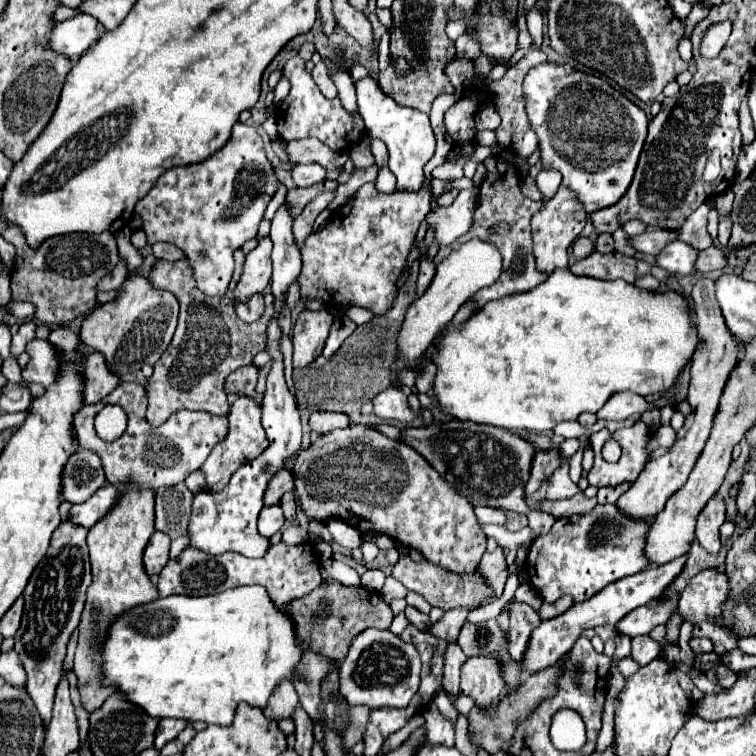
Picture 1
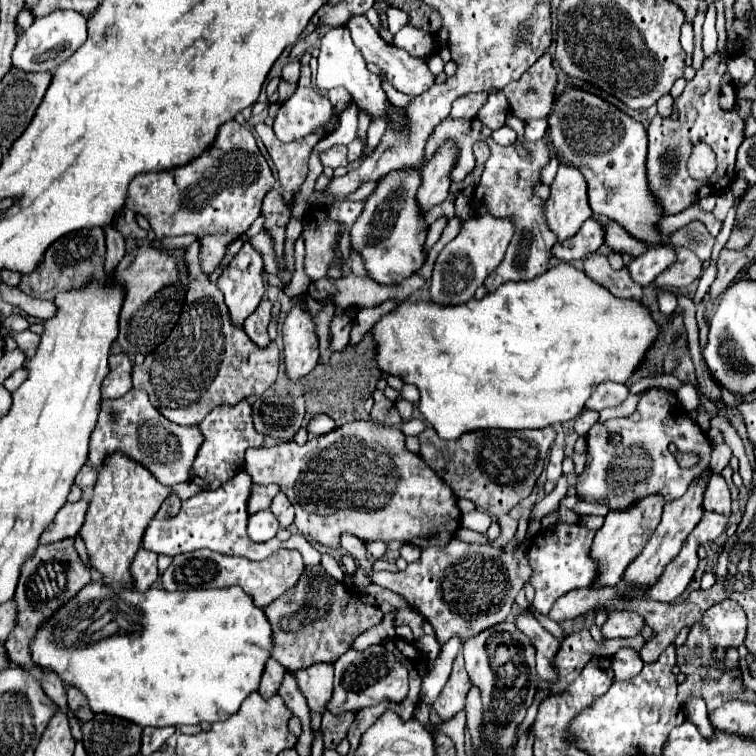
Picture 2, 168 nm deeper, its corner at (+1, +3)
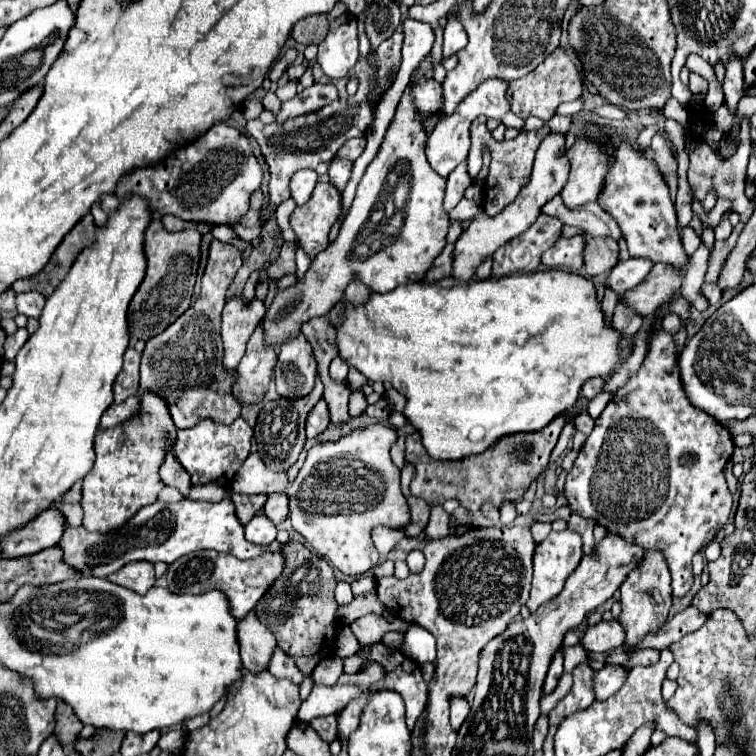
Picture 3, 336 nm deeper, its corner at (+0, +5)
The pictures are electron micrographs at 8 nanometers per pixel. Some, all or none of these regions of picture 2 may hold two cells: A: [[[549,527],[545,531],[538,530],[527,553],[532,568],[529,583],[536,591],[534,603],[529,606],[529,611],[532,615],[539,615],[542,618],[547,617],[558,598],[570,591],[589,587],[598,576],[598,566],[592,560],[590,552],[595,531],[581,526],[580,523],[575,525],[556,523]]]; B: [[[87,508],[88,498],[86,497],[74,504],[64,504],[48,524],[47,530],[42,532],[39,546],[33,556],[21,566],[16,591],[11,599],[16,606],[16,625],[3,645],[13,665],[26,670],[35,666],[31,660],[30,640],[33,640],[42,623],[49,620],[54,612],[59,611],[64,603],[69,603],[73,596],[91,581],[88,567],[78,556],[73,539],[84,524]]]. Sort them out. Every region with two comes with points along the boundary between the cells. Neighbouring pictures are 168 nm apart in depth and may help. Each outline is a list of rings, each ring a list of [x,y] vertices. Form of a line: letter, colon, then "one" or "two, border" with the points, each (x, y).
A: one
B: two, border (72, 538), (66, 537), (39, 545)

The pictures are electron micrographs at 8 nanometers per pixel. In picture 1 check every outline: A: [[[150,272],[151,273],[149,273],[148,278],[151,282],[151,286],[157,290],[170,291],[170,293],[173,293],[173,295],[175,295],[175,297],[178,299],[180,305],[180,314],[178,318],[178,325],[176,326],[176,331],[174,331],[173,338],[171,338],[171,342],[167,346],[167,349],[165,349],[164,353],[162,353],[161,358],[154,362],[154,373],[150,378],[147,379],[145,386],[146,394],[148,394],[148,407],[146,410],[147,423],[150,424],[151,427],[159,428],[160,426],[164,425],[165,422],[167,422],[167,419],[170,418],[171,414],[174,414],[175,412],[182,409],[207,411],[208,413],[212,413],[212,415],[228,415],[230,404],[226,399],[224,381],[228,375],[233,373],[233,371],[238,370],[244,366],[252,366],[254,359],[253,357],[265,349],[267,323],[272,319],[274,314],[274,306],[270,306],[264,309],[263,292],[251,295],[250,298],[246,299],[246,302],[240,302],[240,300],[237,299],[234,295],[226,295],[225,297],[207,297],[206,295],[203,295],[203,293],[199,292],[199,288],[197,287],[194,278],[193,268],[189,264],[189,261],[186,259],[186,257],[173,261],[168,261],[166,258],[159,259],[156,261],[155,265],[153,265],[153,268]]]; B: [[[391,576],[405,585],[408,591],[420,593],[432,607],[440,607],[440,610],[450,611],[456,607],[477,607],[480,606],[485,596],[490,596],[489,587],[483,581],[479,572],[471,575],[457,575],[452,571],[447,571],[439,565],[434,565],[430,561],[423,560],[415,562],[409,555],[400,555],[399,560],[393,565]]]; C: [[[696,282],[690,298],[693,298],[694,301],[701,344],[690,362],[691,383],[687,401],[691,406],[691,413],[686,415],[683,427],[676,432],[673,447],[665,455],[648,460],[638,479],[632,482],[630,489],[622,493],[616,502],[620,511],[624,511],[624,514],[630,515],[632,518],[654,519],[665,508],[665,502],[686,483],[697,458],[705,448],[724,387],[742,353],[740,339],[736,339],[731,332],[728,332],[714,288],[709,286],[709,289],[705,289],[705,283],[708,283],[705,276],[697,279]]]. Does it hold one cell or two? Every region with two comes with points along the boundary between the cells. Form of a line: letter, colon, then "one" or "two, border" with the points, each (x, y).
A: two, border (231, 295), (234, 310), (244, 321), (253, 322), (262, 314), (264, 309)
B: one
C: one

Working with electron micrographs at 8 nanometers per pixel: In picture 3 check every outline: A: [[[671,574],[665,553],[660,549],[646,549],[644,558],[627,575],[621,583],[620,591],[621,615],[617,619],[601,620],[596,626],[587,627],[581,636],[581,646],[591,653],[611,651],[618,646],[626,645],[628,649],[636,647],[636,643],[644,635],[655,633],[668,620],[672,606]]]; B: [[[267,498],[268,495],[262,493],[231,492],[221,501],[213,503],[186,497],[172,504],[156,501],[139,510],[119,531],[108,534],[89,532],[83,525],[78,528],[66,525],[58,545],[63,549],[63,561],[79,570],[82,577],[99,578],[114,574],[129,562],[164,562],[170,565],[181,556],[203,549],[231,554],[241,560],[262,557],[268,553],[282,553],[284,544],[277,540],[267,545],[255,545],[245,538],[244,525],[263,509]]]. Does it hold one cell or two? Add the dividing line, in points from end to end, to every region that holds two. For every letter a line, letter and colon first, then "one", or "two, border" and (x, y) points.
A: two, border (615, 619), (624, 628), (624, 644)
B: two, border (230, 495), (235, 513), (244, 524)

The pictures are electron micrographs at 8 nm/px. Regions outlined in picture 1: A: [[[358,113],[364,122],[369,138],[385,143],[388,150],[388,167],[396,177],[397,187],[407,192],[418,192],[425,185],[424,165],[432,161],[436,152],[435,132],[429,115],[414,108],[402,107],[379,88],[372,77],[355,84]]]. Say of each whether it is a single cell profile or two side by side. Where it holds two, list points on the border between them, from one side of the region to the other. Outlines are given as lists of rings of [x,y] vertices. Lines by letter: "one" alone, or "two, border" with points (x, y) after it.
A: one

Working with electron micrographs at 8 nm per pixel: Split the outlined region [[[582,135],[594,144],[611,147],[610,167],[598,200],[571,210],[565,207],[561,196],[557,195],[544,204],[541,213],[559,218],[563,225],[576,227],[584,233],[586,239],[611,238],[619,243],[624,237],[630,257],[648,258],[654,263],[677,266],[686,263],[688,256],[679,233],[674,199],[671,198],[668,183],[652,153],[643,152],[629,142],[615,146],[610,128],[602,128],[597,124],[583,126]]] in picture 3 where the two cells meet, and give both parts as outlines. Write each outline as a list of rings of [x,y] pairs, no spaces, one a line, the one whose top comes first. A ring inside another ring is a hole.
[[[597,124],[583,126],[582,135],[590,142],[611,147],[610,167],[604,178],[603,188],[597,203],[614,218],[627,243],[628,255],[634,258],[648,258],[654,263],[670,263],[681,266],[688,256],[682,245],[674,199],[671,198],[669,186],[661,174],[651,152],[643,152],[629,142],[615,146],[612,142],[610,128]]]
[[[560,195],[554,196],[541,208],[542,214],[559,218],[563,225],[576,227],[584,233],[586,239],[611,238],[612,241],[621,241],[622,232],[614,218],[612,218],[597,201],[579,207],[568,209]]]

